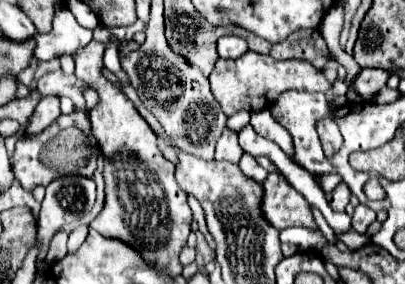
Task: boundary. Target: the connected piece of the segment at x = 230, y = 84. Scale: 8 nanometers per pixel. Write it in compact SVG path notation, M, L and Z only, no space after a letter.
M246 52L236 60L218 60L210 74L210 88L226 116L232 116L240 110L258 112L270 108L276 98L286 90L304 90L304 92L328 92L332 82L326 80L322 70L310 66L304 60L274 60L256 52Z

